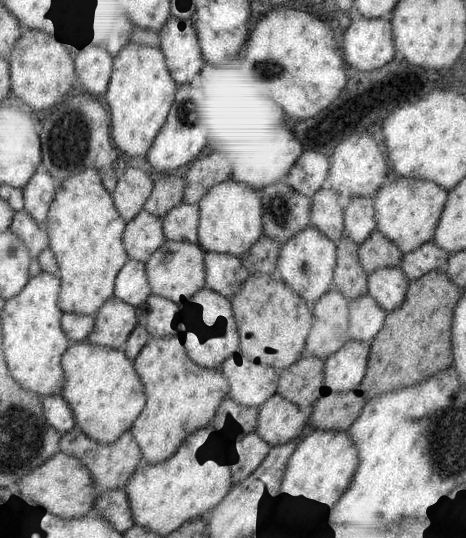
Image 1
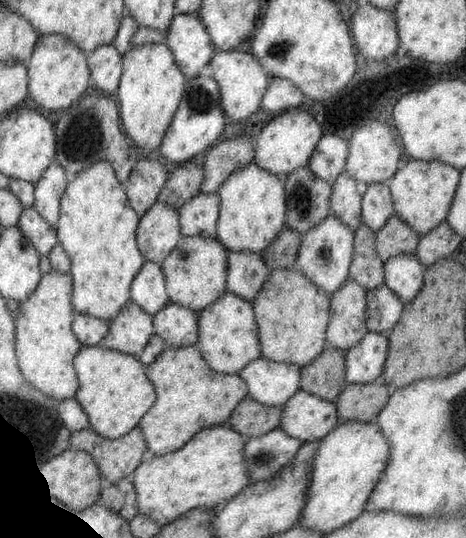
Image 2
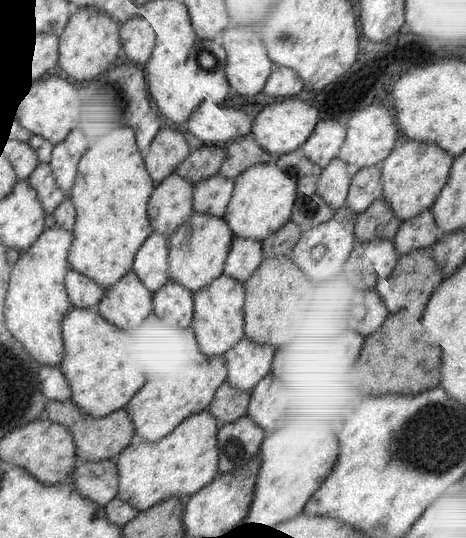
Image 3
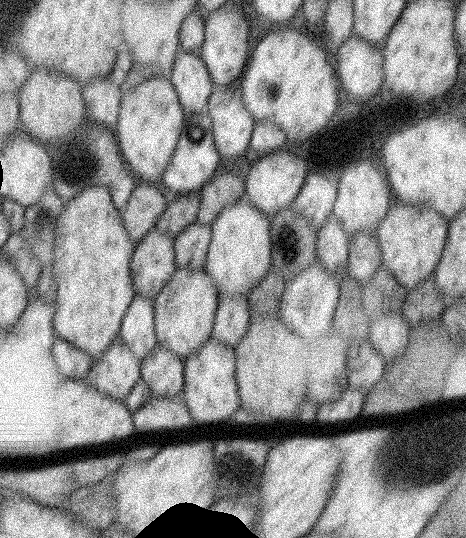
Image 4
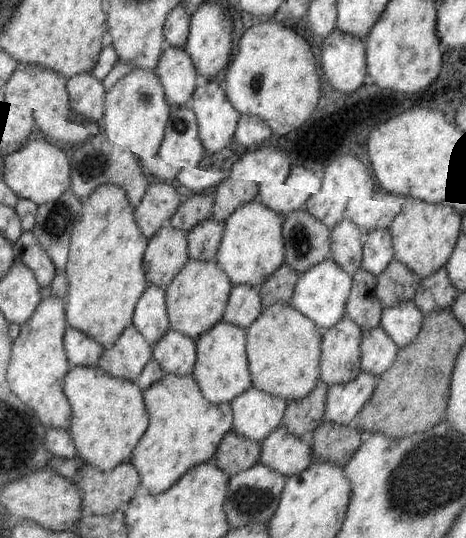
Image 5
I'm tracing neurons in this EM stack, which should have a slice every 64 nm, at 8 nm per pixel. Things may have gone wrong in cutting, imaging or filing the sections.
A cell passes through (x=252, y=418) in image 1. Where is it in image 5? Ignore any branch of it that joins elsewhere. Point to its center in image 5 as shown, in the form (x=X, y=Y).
(x=234, y=453)

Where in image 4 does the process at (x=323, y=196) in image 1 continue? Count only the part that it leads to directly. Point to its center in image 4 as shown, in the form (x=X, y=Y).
(x=332, y=248)

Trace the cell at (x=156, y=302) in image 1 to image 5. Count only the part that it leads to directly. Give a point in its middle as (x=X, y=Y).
(x=176, y=353)

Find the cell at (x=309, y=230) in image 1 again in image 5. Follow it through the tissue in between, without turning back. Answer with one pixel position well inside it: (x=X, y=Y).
(x=320, y=294)

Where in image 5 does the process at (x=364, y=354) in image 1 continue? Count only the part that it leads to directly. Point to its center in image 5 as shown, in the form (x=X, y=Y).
(x=343, y=402)

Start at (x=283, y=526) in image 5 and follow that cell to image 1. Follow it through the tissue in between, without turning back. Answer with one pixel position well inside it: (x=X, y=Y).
(x=319, y=471)

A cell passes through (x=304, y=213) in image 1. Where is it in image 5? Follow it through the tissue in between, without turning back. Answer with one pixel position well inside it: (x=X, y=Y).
(x=307, y=242)

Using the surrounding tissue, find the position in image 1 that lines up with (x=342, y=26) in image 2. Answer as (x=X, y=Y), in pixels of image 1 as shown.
(x=328, y=48)

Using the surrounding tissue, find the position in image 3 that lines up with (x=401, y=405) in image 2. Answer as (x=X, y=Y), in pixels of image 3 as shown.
(x=366, y=407)

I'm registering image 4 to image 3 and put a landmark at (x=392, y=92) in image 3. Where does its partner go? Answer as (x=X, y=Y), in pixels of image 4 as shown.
(x=381, y=147)

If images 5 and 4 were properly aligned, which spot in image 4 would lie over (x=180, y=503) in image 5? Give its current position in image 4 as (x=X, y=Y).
(x=162, y=475)

